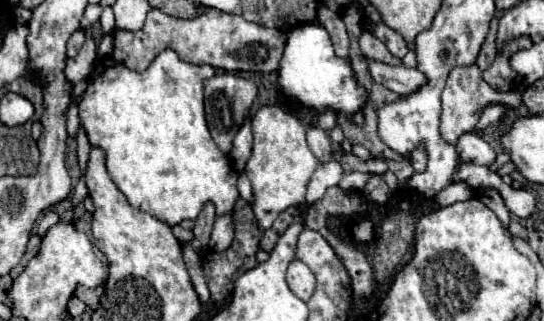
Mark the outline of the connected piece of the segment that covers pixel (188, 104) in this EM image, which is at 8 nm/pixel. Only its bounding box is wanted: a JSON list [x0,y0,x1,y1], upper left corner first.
[79,50,239,224]

